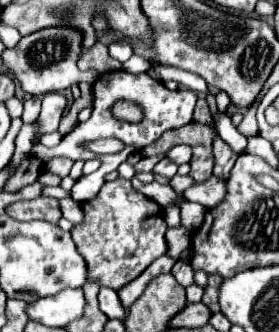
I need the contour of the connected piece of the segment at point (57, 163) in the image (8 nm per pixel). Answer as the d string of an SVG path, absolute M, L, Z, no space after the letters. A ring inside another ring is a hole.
M53 158L53 160L49 160L45 164L45 170L51 172L51 174L57 174L61 178L65 178L69 174L71 166L73 166L73 160L69 160L69 158Z

